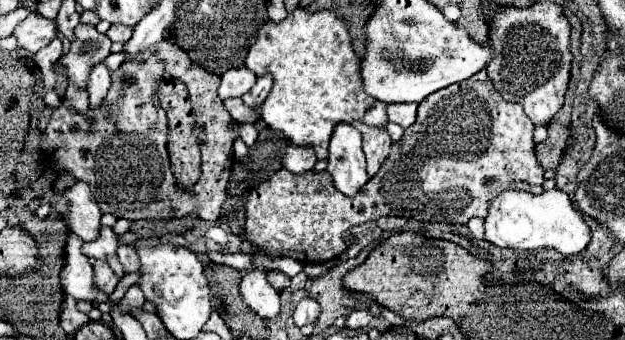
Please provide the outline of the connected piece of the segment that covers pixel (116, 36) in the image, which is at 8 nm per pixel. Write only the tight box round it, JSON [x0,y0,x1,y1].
[107,24,133,42]

